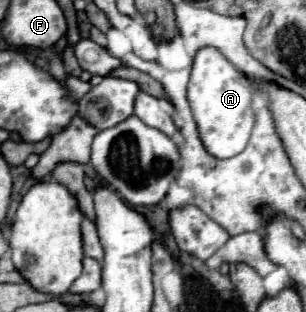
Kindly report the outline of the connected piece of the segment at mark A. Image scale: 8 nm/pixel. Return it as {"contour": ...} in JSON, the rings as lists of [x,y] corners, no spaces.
{"contour":[[[204,48],[196,54],[188,82],[188,102],[198,124],[200,138],[212,156],[232,158],[246,148],[254,126],[252,86],[248,78],[218,50]]]}

